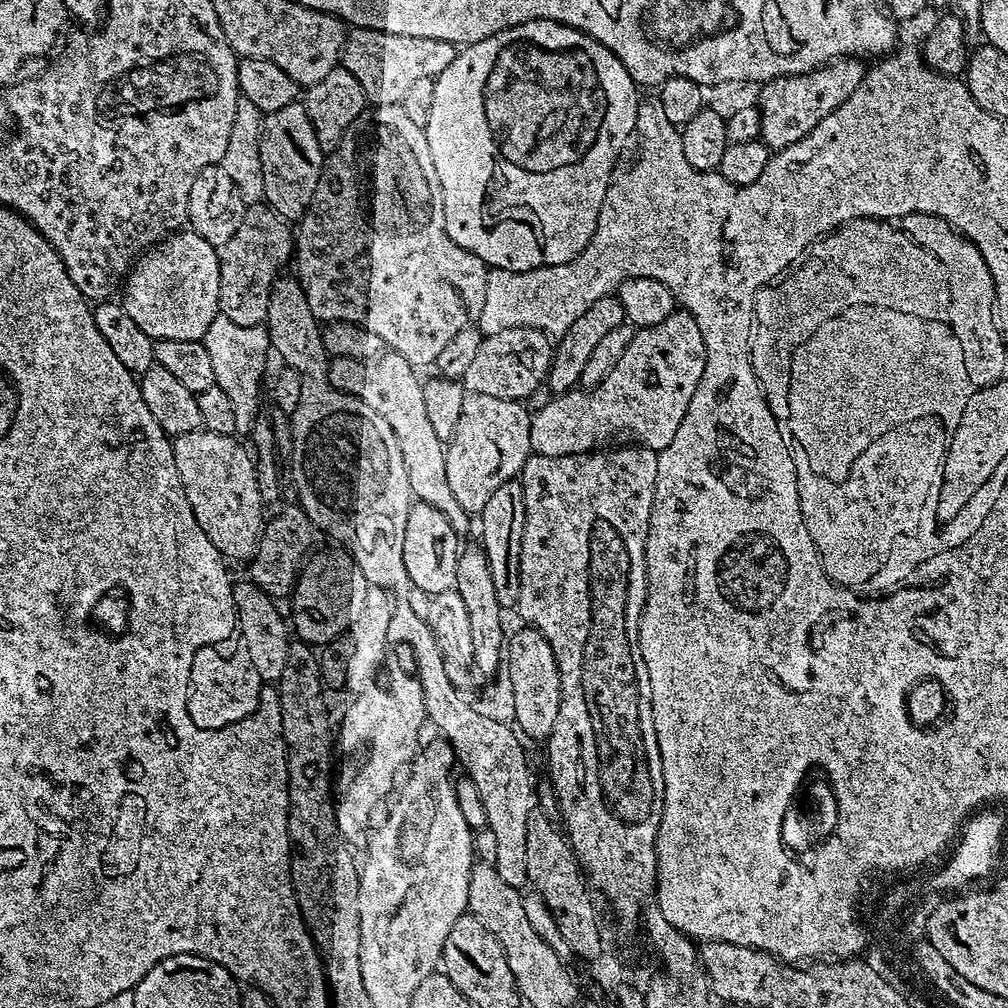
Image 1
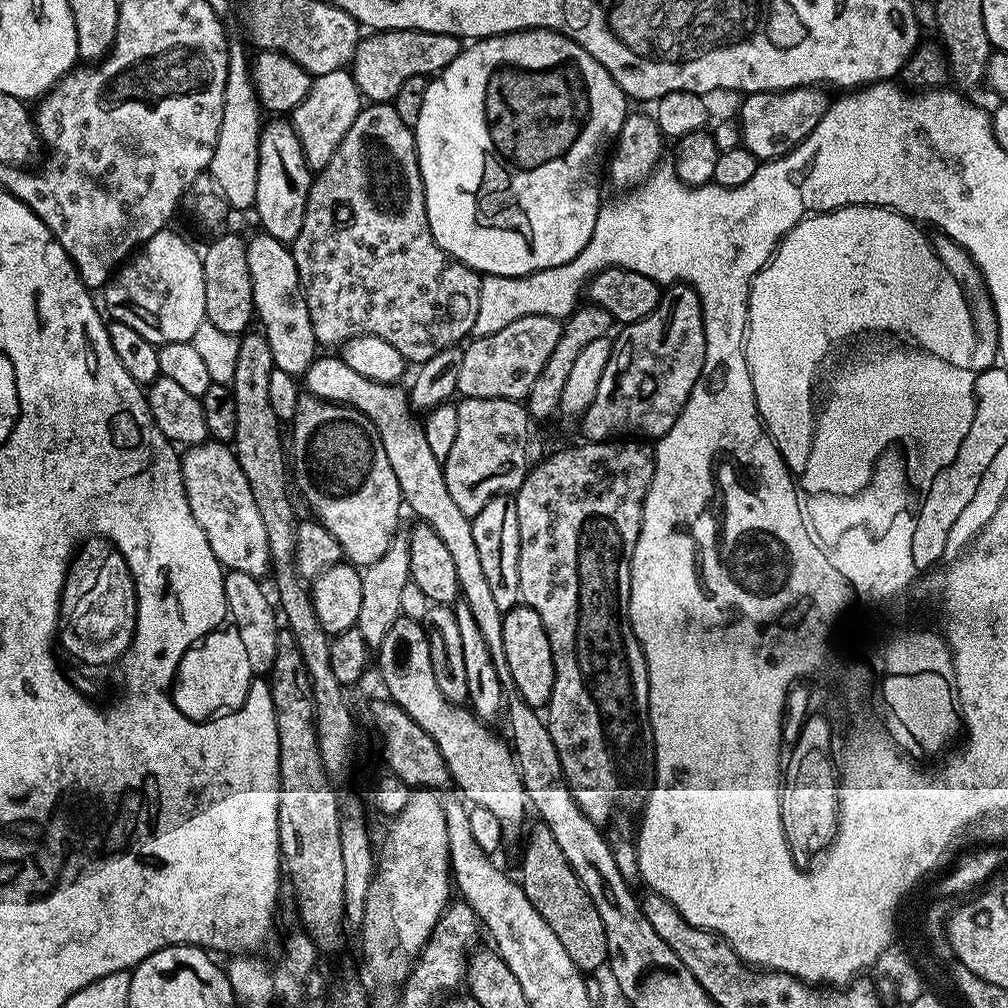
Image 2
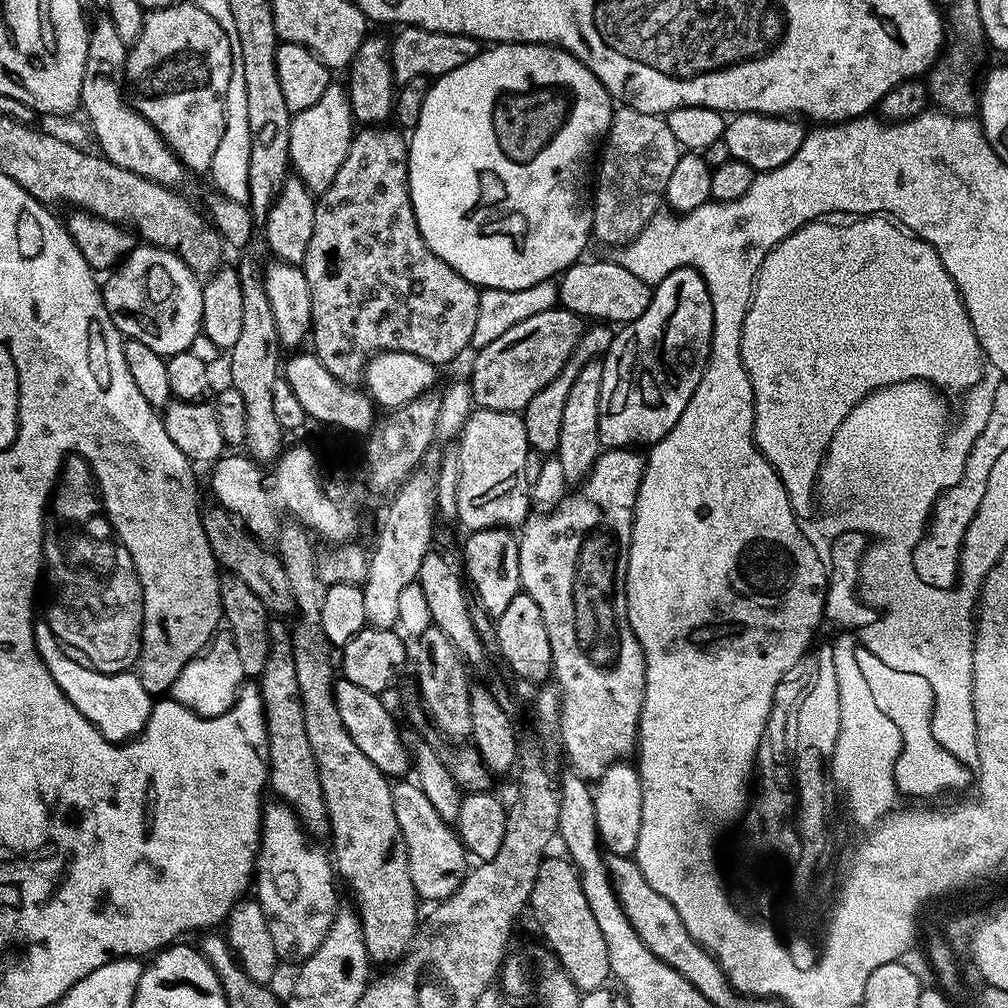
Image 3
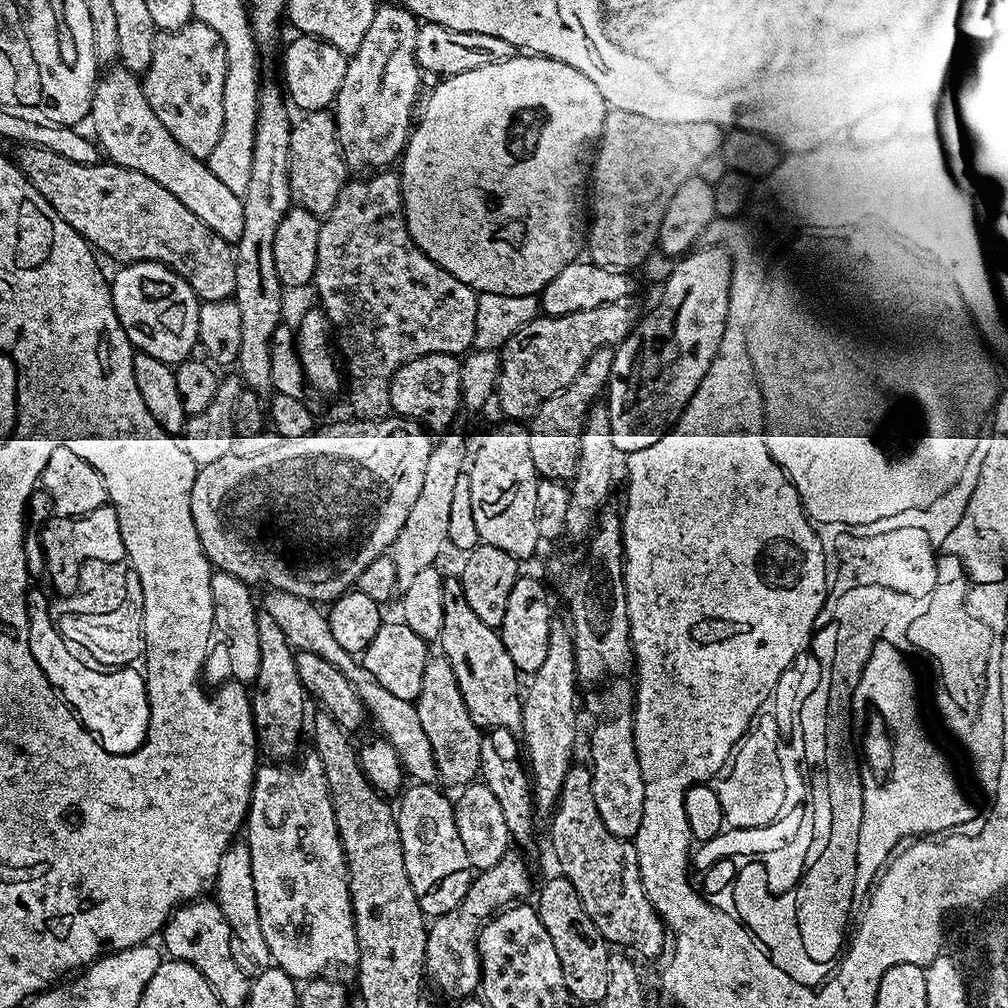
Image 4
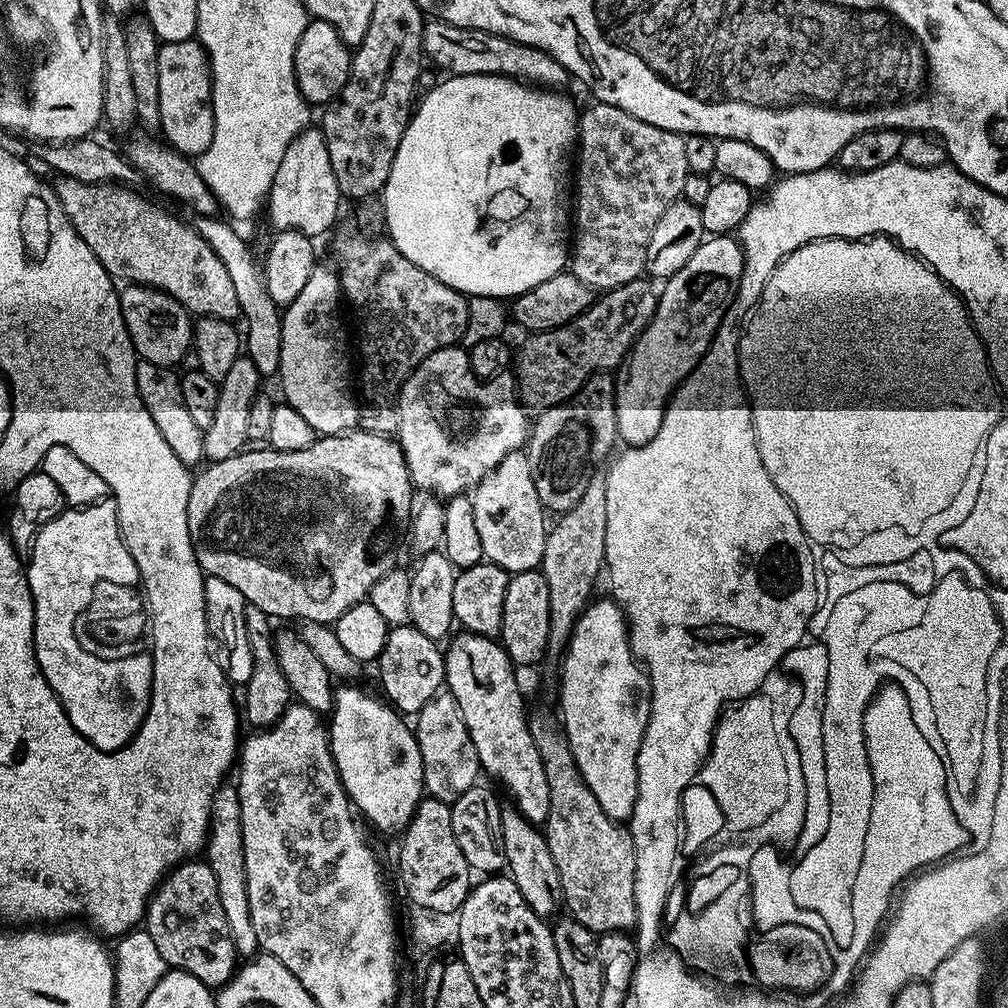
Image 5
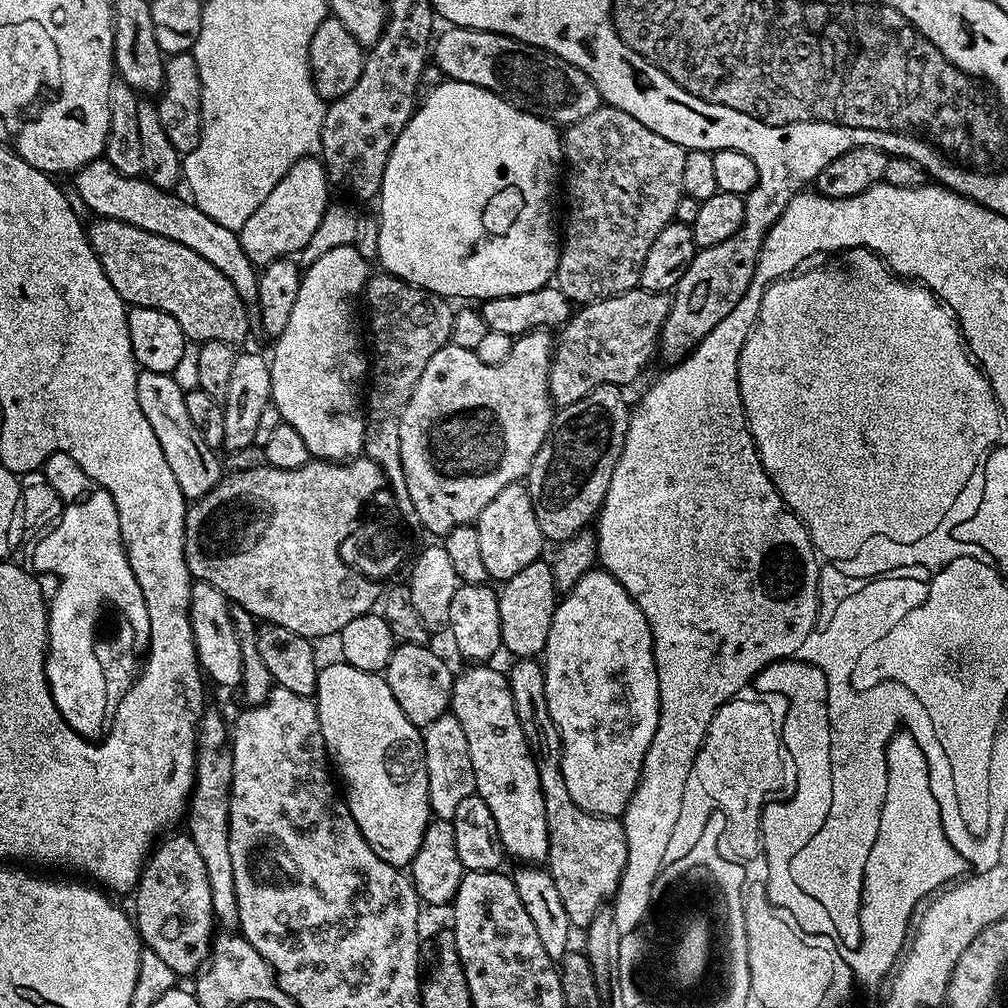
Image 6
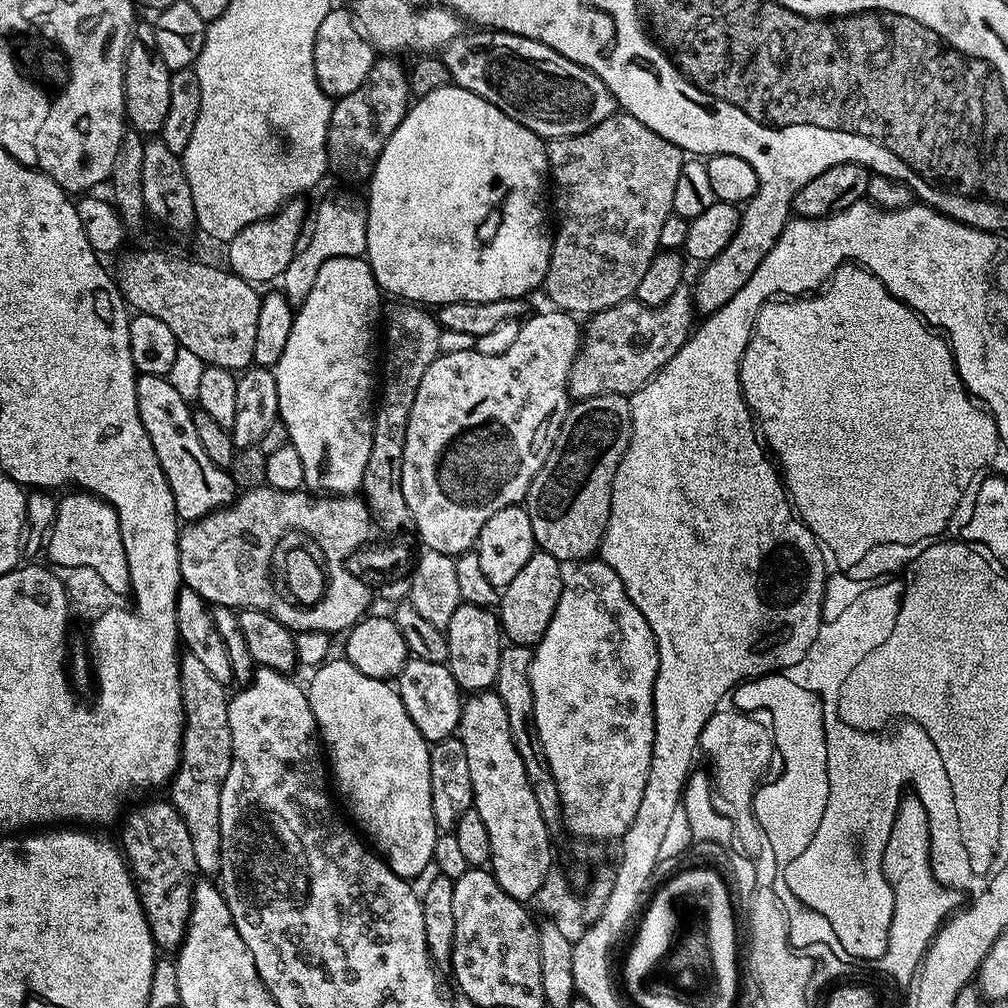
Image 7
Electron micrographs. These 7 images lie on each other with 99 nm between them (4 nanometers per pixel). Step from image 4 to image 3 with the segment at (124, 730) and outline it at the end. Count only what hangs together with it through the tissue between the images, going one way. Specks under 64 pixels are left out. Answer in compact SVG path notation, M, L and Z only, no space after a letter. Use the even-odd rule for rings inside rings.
M46 622L35 625L36 652L42 658L54 682L66 694L70 702L82 715L89 720L97 732L113 742L127 742L143 733L148 719L152 716L154 700L150 693L144 689L139 675L135 671L115 672L112 675L92 671L84 666L78 666L72 658L64 652L64 647L54 638Z

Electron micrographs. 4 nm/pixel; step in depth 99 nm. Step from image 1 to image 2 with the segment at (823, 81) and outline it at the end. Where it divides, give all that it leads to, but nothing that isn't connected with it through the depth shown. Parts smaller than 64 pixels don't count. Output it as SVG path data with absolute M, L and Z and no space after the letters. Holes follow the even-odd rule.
M819 87L791 88L785 92L749 92L740 104L740 139L742 147L750 150L761 162L776 160L795 150L822 122L830 103L827 91Z

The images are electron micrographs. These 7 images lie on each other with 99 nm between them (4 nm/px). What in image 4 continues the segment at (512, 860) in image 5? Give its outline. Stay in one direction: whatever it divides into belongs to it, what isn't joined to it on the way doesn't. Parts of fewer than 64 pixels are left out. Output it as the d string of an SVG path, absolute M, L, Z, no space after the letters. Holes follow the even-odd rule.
M489 728L480 738L480 775L479 779L490 788L498 803L502 806L503 817L506 818L506 830L511 839L520 844L528 844L532 840L532 793L530 777L522 767L522 744L517 733L505 728Z

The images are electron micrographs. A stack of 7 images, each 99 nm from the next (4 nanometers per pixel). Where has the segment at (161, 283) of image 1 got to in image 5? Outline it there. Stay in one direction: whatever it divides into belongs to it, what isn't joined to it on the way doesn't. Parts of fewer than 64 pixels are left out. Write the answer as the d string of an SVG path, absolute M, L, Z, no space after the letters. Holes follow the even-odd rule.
M133 284L120 292L120 305L126 330L140 360L176 366L187 352L189 355L194 344L194 324L189 312L173 296L167 296L157 288L145 288L142 284Z

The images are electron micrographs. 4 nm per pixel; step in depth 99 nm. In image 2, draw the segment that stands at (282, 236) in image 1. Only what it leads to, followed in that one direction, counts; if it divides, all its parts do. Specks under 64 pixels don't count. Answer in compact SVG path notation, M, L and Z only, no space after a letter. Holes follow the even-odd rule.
M220 234L208 249L203 249L204 277L206 278L206 320L226 330L226 334L239 337L249 331L254 320L250 266L246 260L248 246L245 237Z

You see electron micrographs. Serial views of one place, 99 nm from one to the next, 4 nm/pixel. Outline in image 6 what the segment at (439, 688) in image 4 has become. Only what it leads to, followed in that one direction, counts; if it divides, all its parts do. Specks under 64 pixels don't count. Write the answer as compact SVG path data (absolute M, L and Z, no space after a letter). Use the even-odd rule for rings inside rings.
M451 714L434 718L422 729L424 753L426 754L426 778L428 779L428 801L432 816L437 820L452 820L458 806L474 795L474 765L470 763L470 742L462 731L462 722Z

